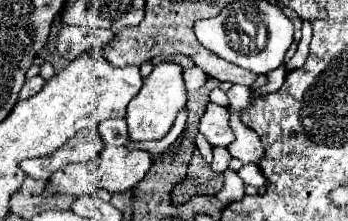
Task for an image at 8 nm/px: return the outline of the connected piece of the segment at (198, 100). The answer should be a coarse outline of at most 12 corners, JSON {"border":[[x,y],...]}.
{"border":[[210,77],[196,93],[188,93],[188,117],[202,117],[208,95],[220,81]]}

